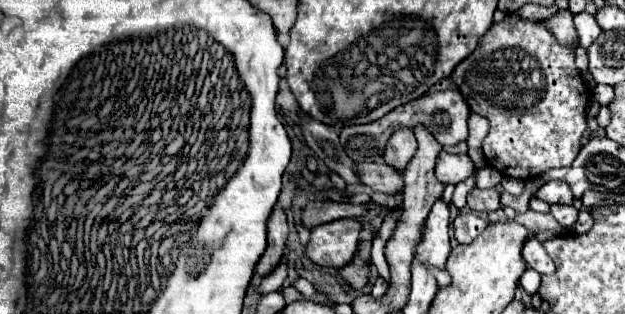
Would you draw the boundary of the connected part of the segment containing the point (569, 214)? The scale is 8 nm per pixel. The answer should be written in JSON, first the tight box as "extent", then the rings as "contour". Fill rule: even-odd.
{"extent":[551,206,577,228],"contour":[[[551,206],[551,214],[563,228],[571,228],[577,220],[577,210],[573,206]]]}

